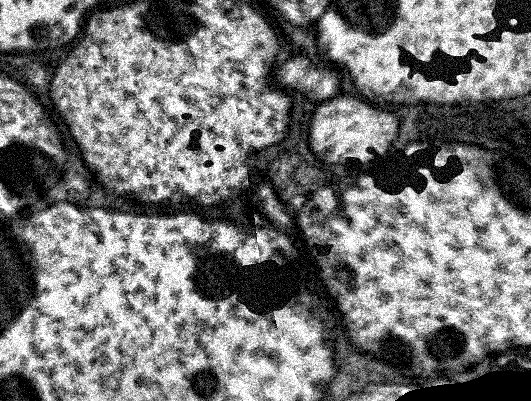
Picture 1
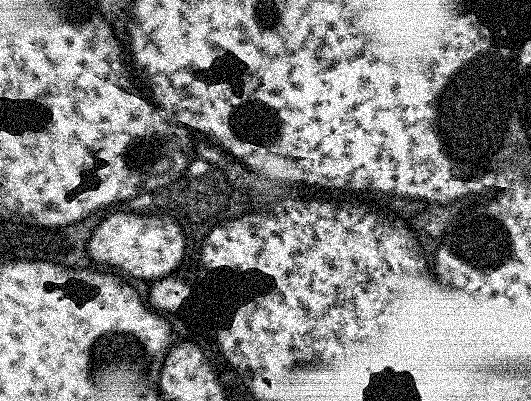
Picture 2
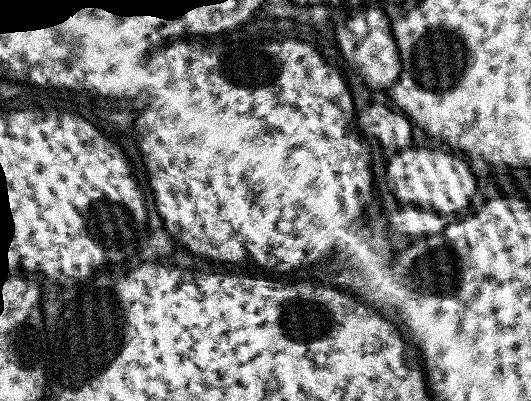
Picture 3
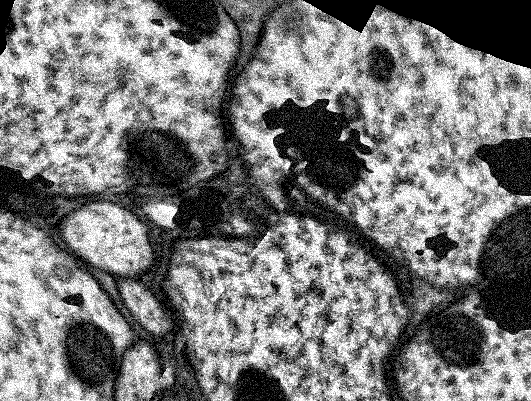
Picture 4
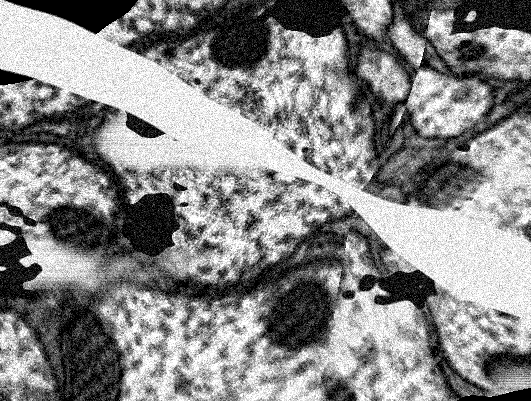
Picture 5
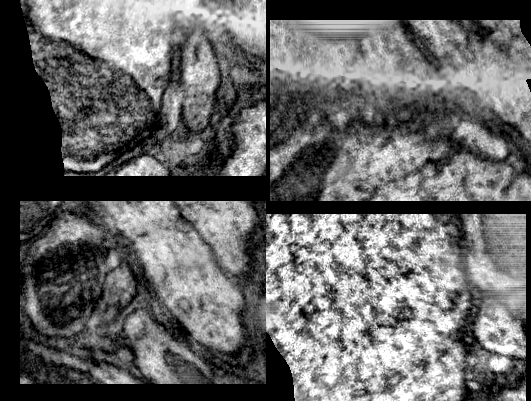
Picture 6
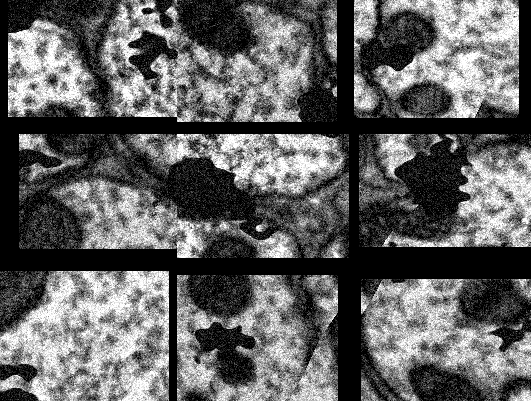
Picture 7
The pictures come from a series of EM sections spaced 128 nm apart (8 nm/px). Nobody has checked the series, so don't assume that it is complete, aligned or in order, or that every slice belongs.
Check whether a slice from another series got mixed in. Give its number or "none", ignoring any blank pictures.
6

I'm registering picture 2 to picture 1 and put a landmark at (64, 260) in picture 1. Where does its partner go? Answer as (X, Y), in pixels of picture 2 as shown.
(416, 141)

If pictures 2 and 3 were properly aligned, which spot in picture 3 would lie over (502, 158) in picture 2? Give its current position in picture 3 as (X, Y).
(61, 290)

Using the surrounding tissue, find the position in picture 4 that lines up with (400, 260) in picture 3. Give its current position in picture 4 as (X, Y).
(187, 191)

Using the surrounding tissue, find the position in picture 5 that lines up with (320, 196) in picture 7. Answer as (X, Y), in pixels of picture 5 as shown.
(390, 168)

